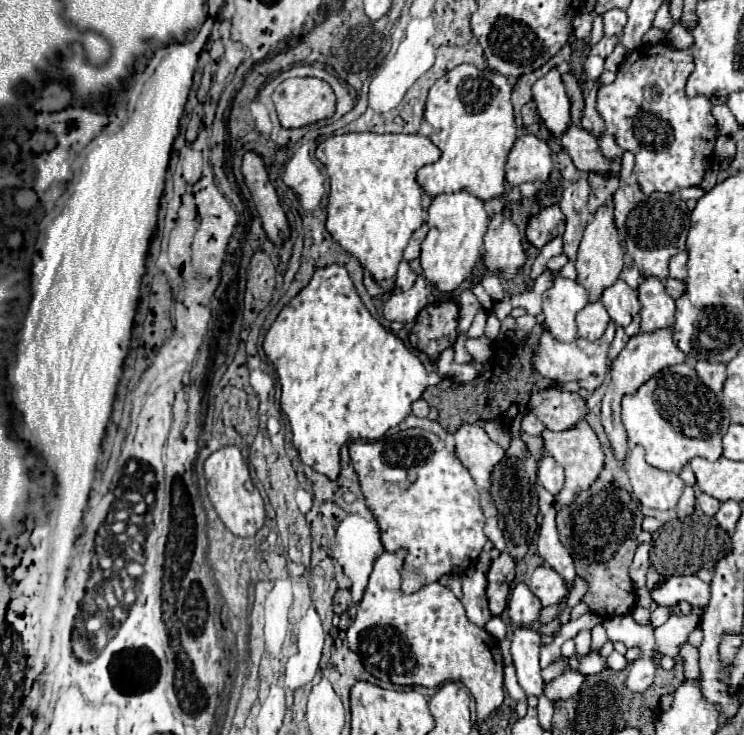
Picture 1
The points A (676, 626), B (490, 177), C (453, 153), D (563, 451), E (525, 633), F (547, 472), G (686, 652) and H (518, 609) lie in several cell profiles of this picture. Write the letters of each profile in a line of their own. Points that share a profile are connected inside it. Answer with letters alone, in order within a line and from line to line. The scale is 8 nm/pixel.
A
B C
D
E
F
G
H

